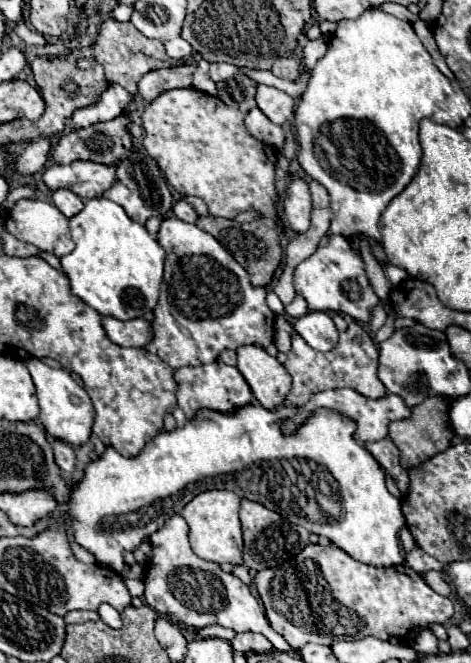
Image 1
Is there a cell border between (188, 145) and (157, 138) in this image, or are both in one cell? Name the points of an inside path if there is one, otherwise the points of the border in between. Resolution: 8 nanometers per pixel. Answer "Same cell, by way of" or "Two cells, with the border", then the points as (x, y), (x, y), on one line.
Same cell, by way of (159, 140)

